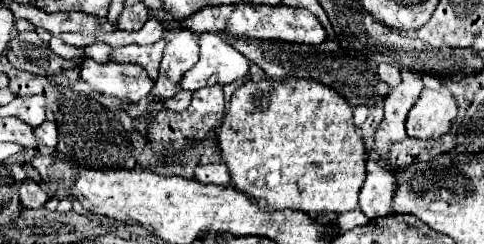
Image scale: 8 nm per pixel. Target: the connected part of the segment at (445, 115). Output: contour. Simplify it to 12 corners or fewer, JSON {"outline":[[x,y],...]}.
{"outline":[[425,87],[407,135],[439,139],[457,119],[447,87]]}

